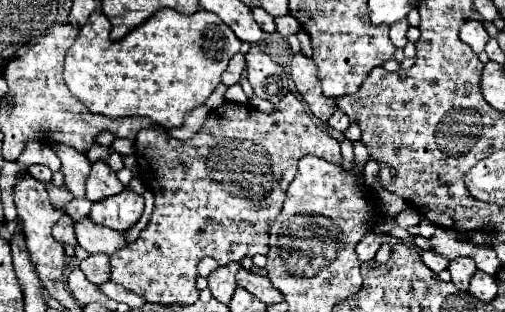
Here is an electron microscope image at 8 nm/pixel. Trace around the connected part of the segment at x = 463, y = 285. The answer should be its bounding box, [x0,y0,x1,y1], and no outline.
[448,256,476,292]

